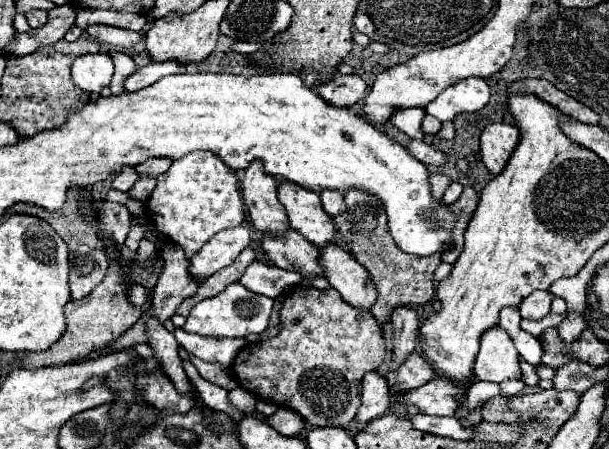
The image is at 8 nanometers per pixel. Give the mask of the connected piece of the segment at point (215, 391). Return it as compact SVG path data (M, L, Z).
M184 360L184 370L188 372L188 378L194 384L194 388L200 392L200 398L202 398L204 404L208 404L214 410L222 410L222 412L226 412L228 416L234 416L234 418L242 416L242 412L238 412L236 408L230 406L230 402L228 402L228 390L224 390L224 388L220 388L220 386L216 386L212 382L204 380L196 372L196 368L194 368L194 364L190 360Z

